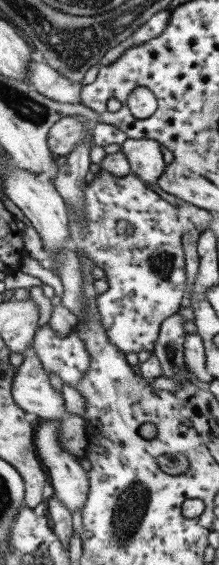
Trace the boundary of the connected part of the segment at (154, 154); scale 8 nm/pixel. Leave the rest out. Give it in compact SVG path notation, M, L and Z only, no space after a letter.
M126 138L121 151L126 154L132 170L144 183L157 185L165 173L166 161L162 158L161 143L153 139Z

